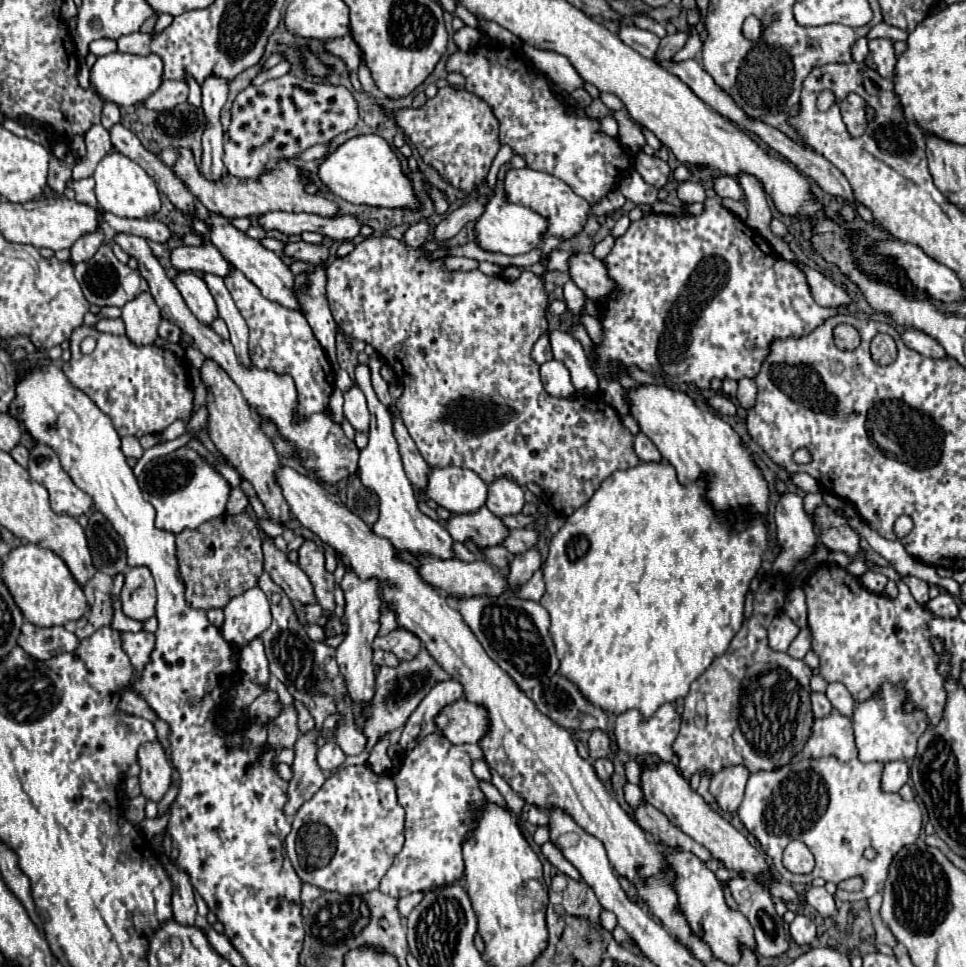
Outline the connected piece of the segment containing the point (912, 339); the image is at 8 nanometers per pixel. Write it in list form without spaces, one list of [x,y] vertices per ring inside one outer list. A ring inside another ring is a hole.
[[[906,329],[906,331],[902,333],[902,341],[906,343],[906,347],[910,347],[910,349],[922,353],[922,355],[936,357],[936,359],[946,357],[946,351],[944,351],[930,335],[926,335],[926,333],[922,333],[922,331]]]

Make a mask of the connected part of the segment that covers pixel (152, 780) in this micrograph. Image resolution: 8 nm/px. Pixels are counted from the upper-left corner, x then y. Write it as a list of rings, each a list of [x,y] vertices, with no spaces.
[[[150,741],[138,749],[141,794],[150,801],[160,801],[172,785],[172,767],[162,743]]]

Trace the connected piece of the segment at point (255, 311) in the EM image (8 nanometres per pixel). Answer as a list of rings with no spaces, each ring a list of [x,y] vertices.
[[[238,269],[224,277],[228,291],[232,293],[236,307],[250,327],[250,361],[260,369],[274,369],[278,373],[288,373],[294,377],[298,389],[298,415],[306,417],[316,411],[326,411],[328,401],[334,389],[334,371],[332,365],[314,339],[314,333],[306,317],[298,311],[288,311],[270,299],[264,299],[260,289],[250,283]]]

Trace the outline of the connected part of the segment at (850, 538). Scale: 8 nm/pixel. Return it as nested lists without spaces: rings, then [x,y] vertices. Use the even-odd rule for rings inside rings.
[[[820,505],[812,511],[812,517],[814,517],[816,527],[820,529],[820,543],[828,551],[860,555],[860,561],[870,565],[868,567],[870,573],[880,573],[880,567],[866,557],[866,551],[860,545],[860,533],[854,527],[850,527],[850,523],[844,515],[840,515],[836,509],[832,509],[828,505]]]

